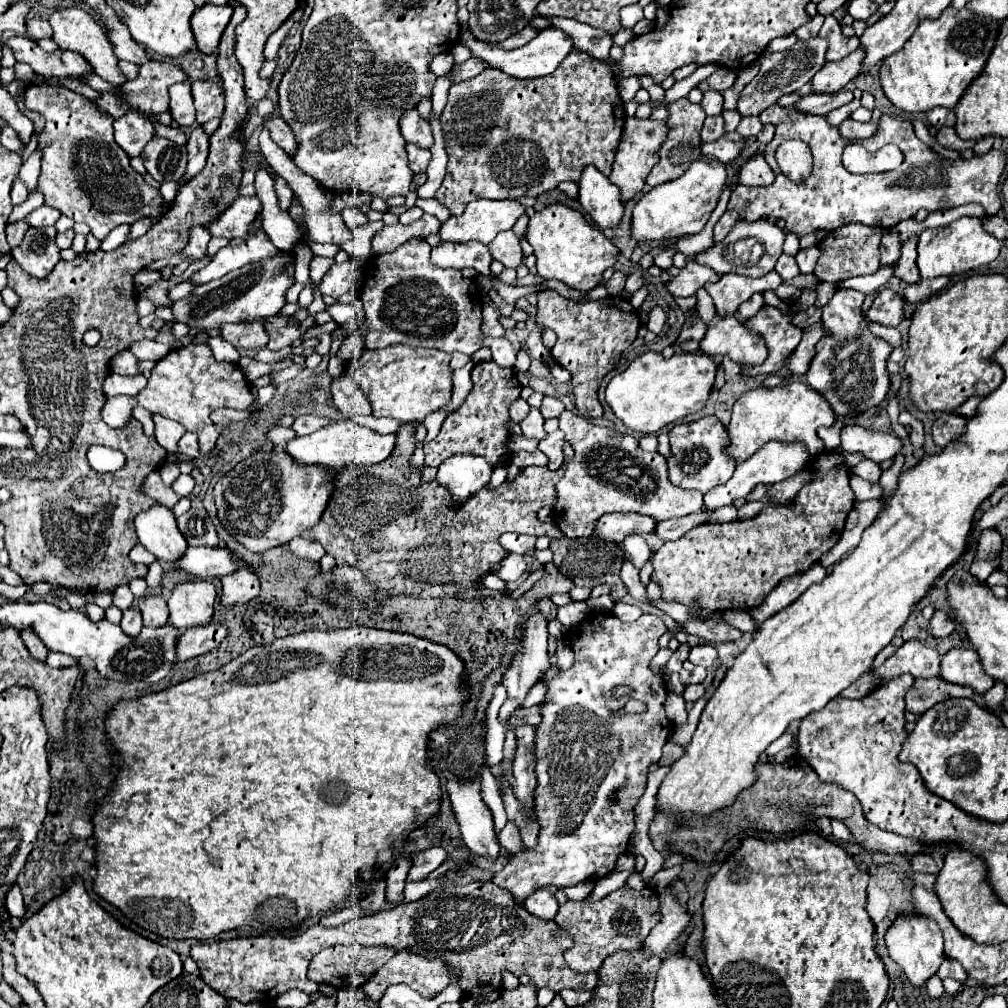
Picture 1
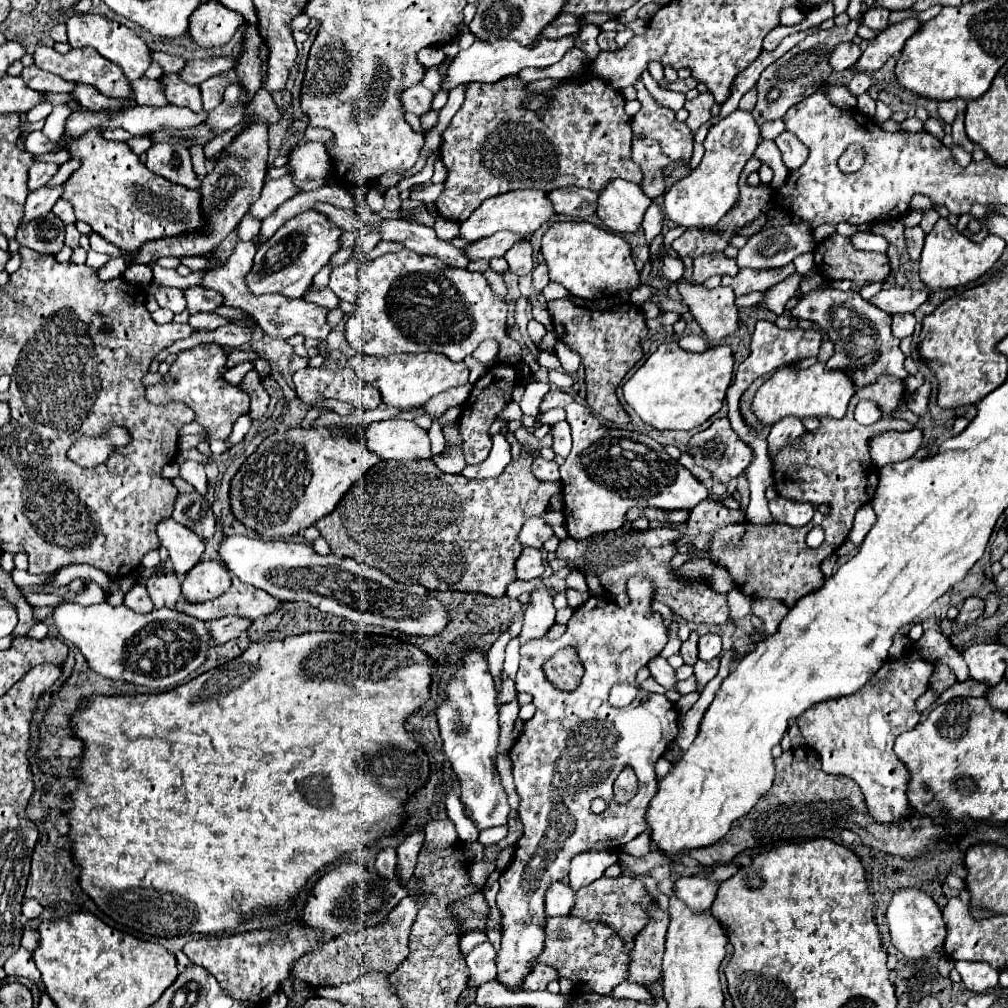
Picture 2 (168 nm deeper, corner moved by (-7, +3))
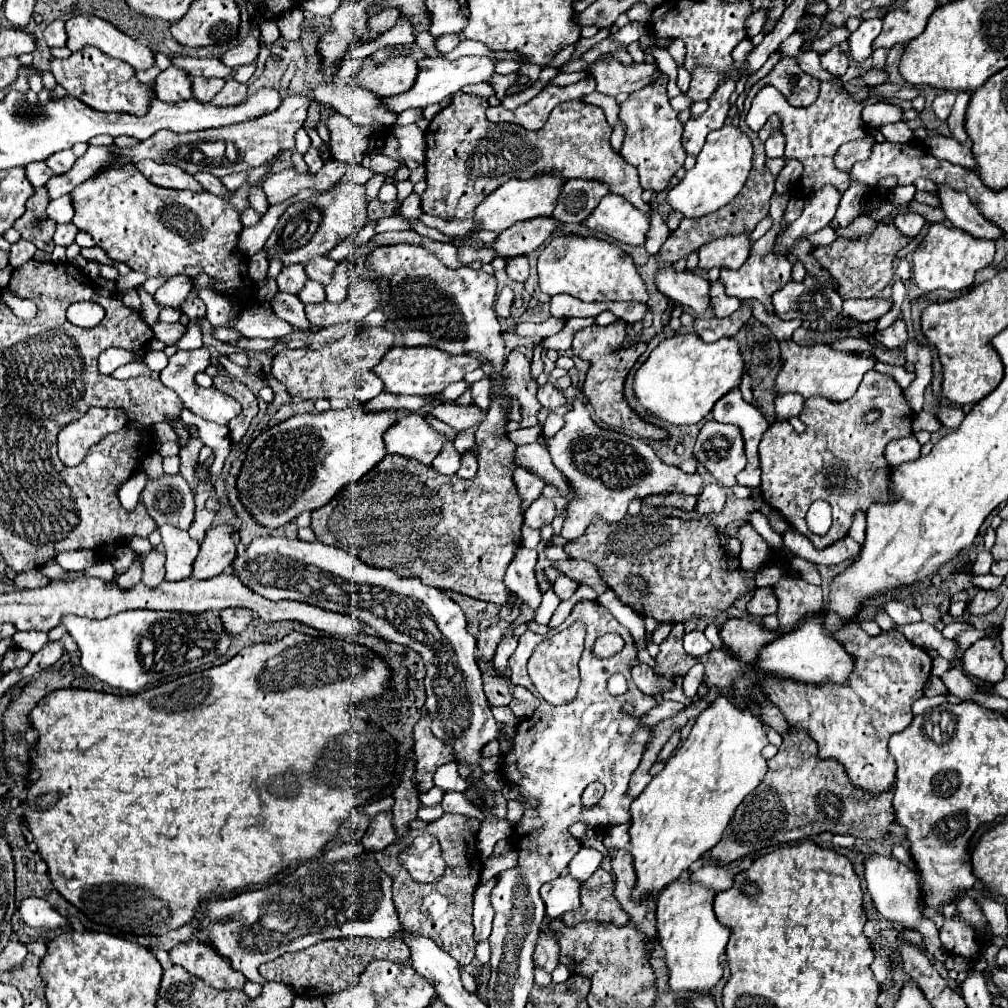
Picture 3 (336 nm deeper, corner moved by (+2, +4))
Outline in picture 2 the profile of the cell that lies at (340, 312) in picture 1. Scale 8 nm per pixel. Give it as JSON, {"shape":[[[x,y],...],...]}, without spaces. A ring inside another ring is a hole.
{"shape":[[[327,287],[327,289],[323,289],[323,291],[317,291],[317,289],[309,289],[307,293],[305,293],[305,297],[303,297],[305,301],[311,301],[311,303],[315,303],[315,305],[321,305],[321,307],[325,307],[325,309],[337,309],[339,307],[339,297]]]}

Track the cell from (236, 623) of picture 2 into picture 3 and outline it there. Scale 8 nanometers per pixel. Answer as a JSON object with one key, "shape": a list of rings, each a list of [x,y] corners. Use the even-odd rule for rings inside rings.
{"shape":[[[230,608],[230,610],[222,610],[220,618],[230,634],[240,634],[254,616],[246,608]]]}

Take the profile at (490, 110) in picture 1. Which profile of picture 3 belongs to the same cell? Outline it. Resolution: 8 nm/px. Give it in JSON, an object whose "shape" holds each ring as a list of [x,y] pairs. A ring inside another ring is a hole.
{"shape":[[[458,94],[450,106],[438,112],[430,122],[426,130],[428,188],[420,196],[420,208],[424,214],[460,220],[474,218],[478,196],[492,194],[498,186],[514,176],[532,178],[542,172],[558,174],[562,178],[606,182],[610,192],[622,194],[630,204],[640,208],[650,218],[650,207],[642,200],[638,170],[612,150],[608,142],[612,126],[608,126],[602,108],[588,106],[582,100],[562,102],[550,112],[546,126],[536,132],[524,130],[516,124],[492,124],[486,120],[486,108],[486,98]]]}

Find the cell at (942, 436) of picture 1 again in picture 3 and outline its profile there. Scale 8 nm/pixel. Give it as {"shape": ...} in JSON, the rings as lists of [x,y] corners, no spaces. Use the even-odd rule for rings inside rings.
{"shape":[[[938,406],[936,416],[938,416],[938,420],[940,420],[944,426],[948,426],[950,430],[954,430],[954,428],[960,426],[960,422],[962,422],[962,418],[964,418],[966,414],[964,414],[964,410],[962,410],[960,406]]]}

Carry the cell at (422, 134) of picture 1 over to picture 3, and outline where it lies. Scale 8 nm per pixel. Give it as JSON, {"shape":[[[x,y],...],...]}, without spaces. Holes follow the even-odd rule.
{"shape":[[[392,56],[382,64],[374,64],[370,58],[364,58],[360,70],[352,76],[352,84],[382,98],[390,98],[410,90],[416,74],[418,66],[410,56]]]}

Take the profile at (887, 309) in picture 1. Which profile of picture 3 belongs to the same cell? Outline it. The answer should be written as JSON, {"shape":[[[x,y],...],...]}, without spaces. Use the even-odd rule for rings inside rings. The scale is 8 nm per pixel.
{"shape":[[[896,320],[890,328],[874,334],[878,338],[880,344],[884,344],[886,348],[900,348],[906,344],[908,340],[908,332],[906,332],[906,324],[904,320]]]}

